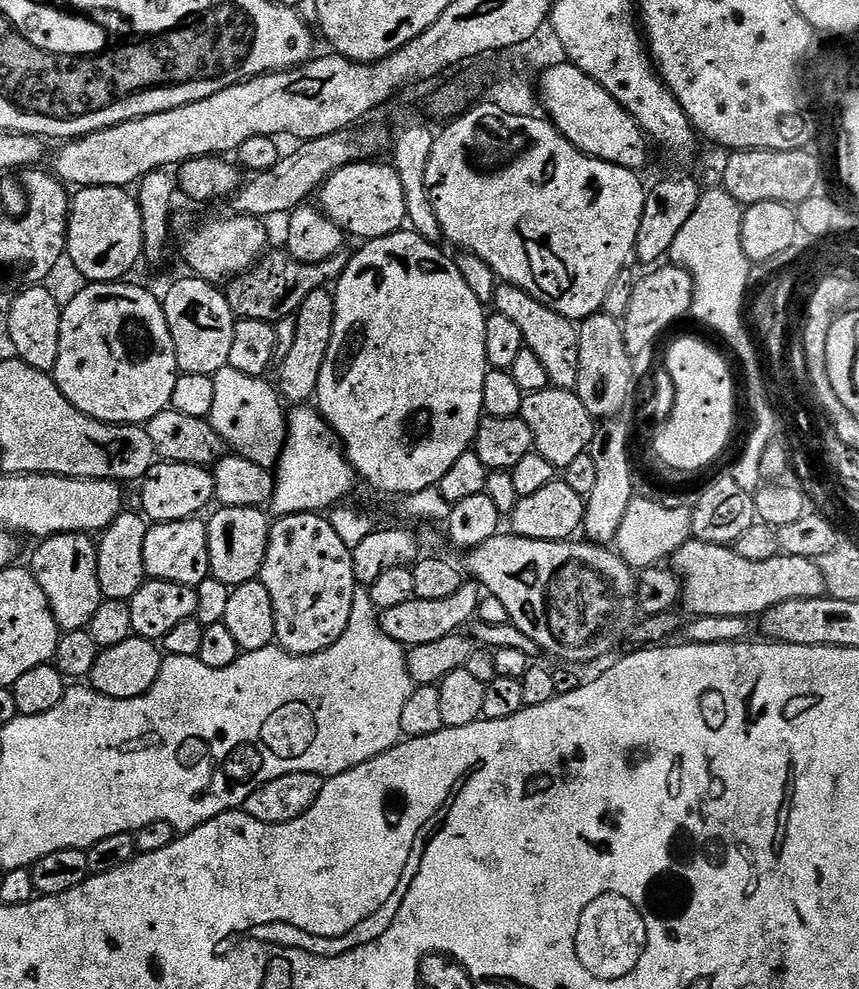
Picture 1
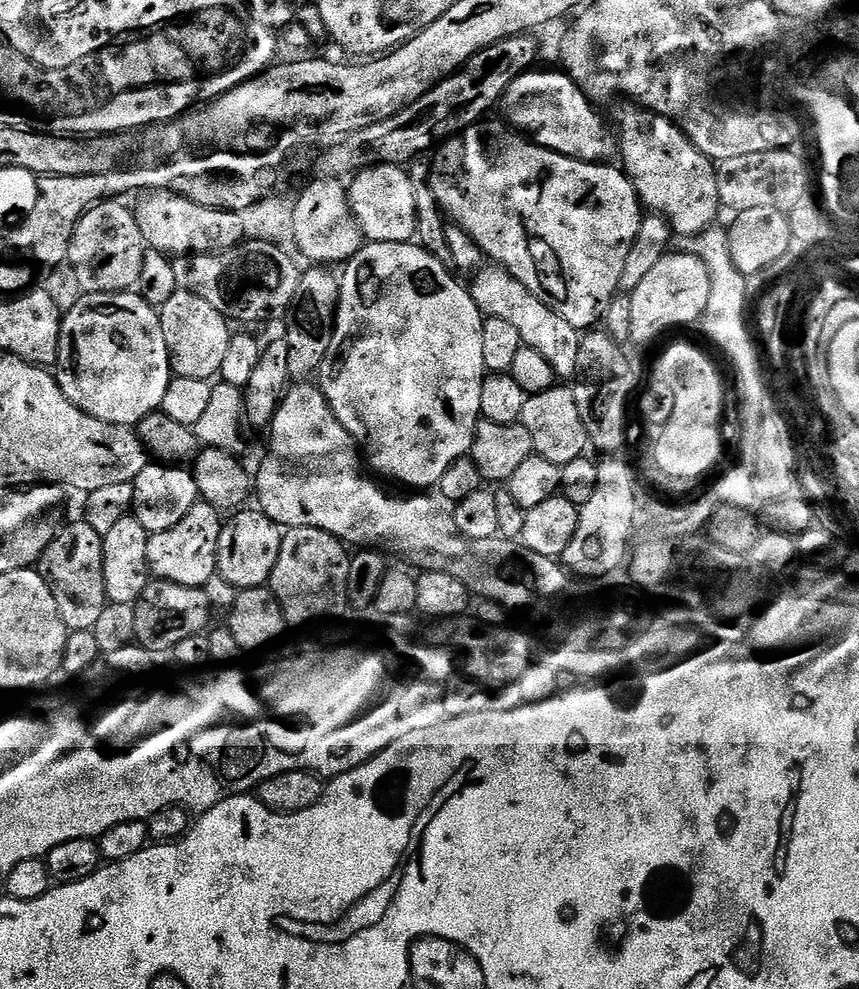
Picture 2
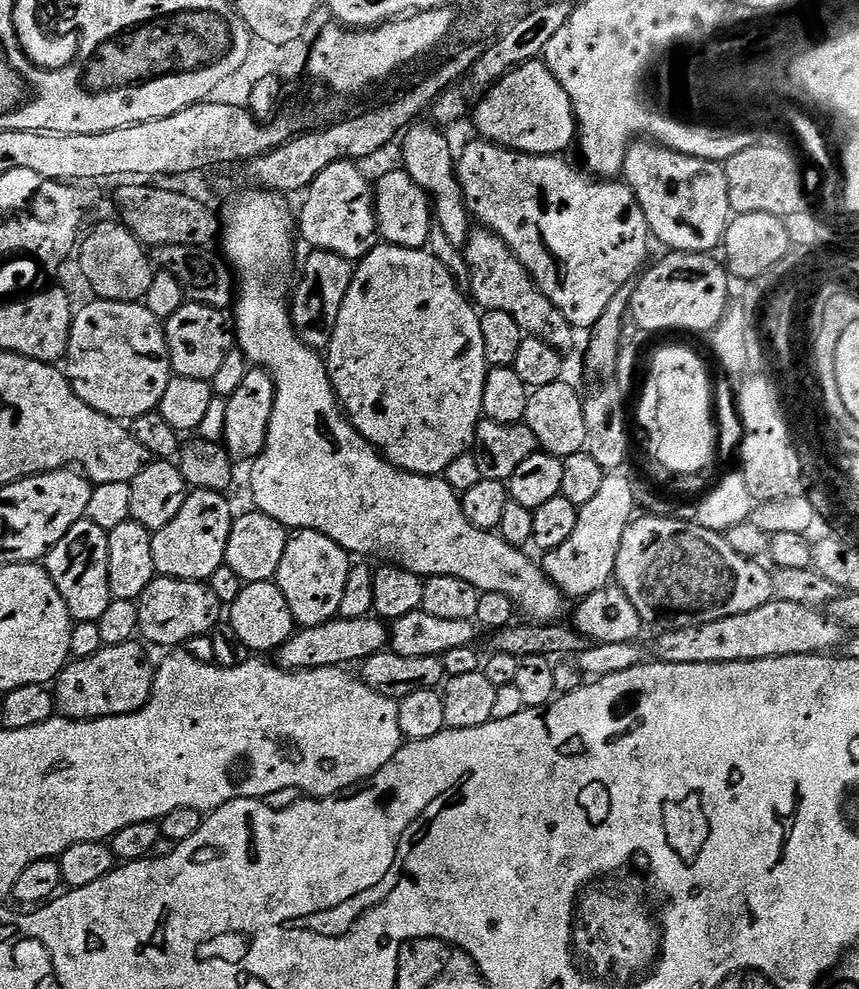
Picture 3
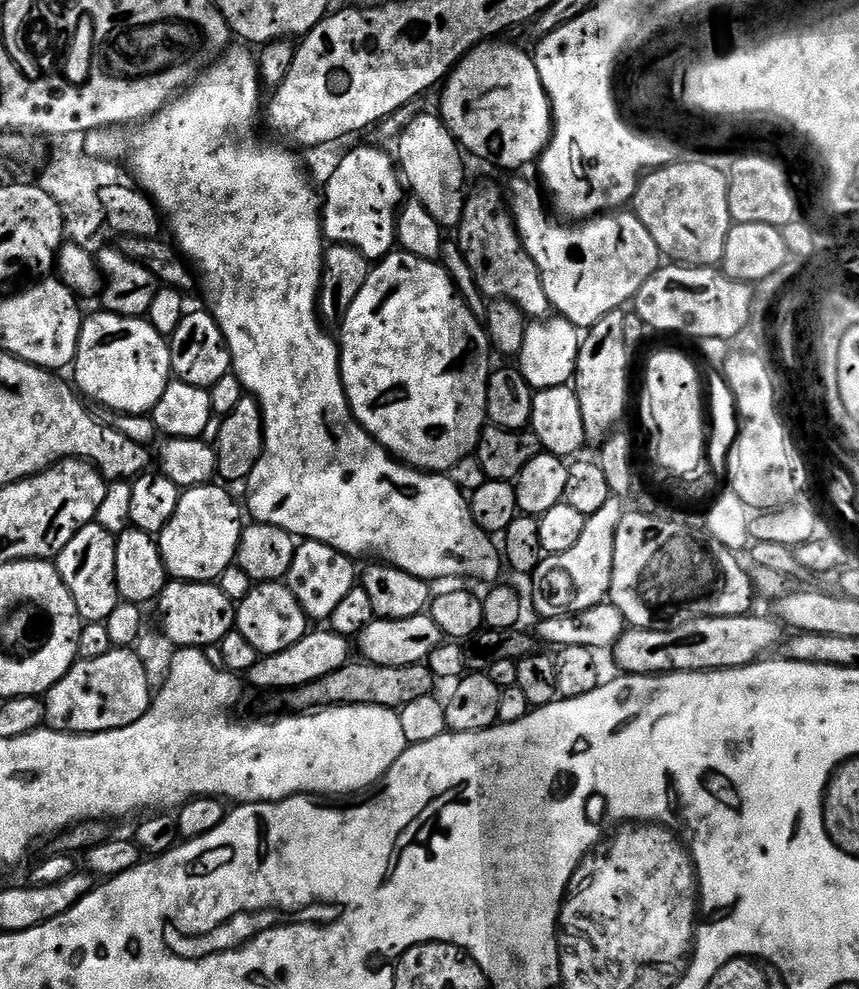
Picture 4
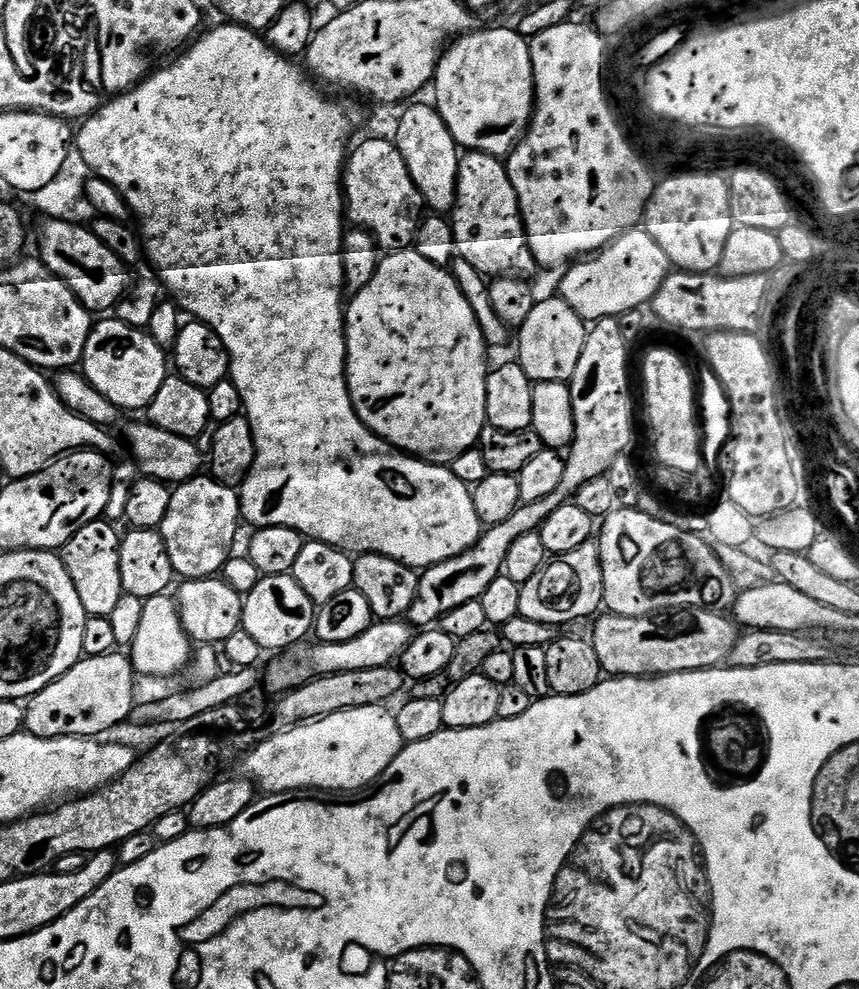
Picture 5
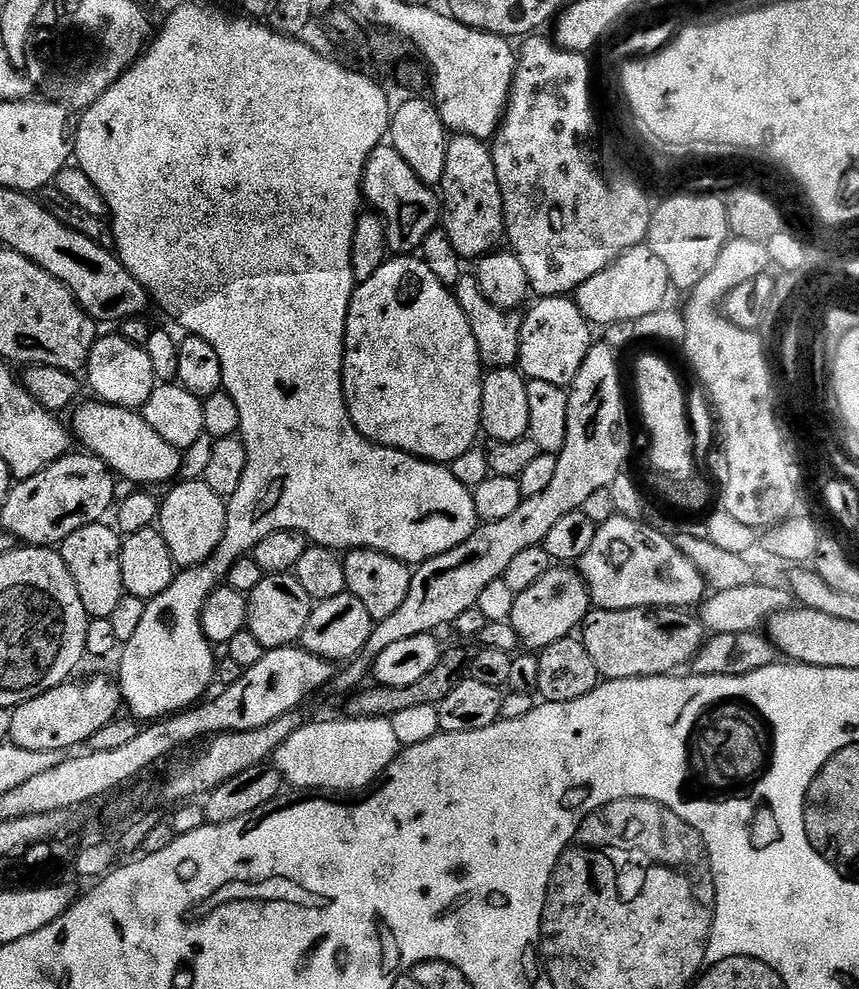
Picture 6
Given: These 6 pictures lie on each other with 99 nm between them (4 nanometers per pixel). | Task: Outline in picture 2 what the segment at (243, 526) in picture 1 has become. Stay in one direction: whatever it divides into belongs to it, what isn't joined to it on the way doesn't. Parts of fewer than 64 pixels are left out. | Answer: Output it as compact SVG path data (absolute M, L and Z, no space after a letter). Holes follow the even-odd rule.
M240 510L224 520L224 529L218 538L218 575L226 578L230 586L238 590L263 588L271 581L274 562L278 560L278 550L282 550L284 532L269 516L259 510Z

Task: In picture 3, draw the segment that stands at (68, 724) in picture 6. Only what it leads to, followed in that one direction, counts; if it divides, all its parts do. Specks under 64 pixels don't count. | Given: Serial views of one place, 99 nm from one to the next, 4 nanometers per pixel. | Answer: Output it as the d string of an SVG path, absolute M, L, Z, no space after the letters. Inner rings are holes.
M140 642L119 644L100 648L90 658L73 659L54 681L57 709L70 720L101 720L146 707L152 697L154 664L148 661L143 647Z

